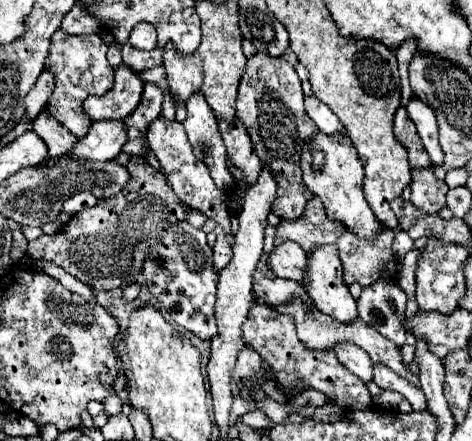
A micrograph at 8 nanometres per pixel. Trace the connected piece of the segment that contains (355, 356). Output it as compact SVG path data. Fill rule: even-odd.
M337 344L335 354L339 362L349 368L355 376L359 376L363 382L373 380L373 360L367 356L367 352L359 350L355 344Z

